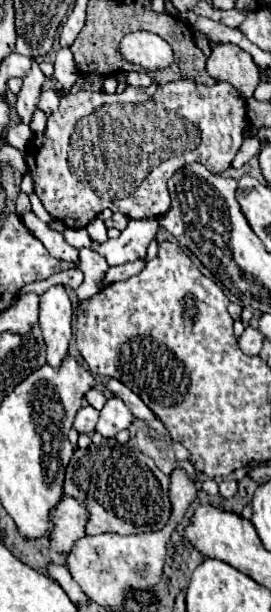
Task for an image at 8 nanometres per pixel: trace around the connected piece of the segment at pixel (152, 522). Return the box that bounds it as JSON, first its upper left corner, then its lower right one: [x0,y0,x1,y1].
[64,439,172,535]

